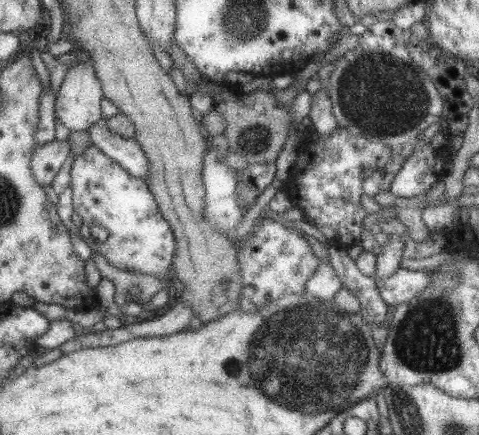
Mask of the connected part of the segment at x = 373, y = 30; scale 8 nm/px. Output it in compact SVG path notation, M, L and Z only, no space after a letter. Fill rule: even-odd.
M368 19L366 28L358 35L358 44L338 58L323 89L330 100L331 113L338 126L360 139L380 139L392 149L390 160L362 180L363 194L372 198L376 193L388 191L392 178L414 150L418 142L416 137L437 121L442 100L432 81L409 56L406 49L407 32L398 29L392 21Z

